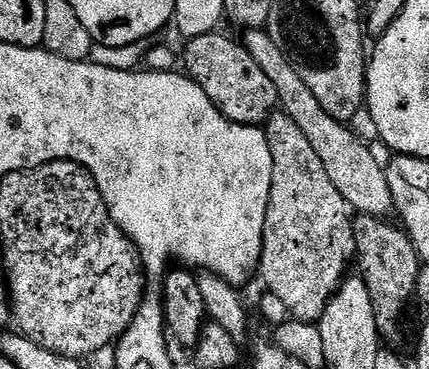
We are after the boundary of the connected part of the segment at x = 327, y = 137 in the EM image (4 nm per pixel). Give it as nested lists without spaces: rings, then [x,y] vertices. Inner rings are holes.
[[[268,30],[245,31],[243,46],[255,57],[255,65],[267,73],[271,85],[275,85],[275,93],[280,110],[287,114],[299,129],[307,136],[307,141],[314,146],[315,153],[319,153],[319,159],[323,162],[328,177],[334,182],[343,199],[352,205],[354,212],[369,215],[376,218],[386,218],[394,210],[391,189],[386,179],[385,170],[376,164],[371,156],[368,144],[359,141],[346,124],[332,118],[311,89],[304,85],[303,79],[295,72],[294,67],[279,53],[279,45],[271,41]]]

